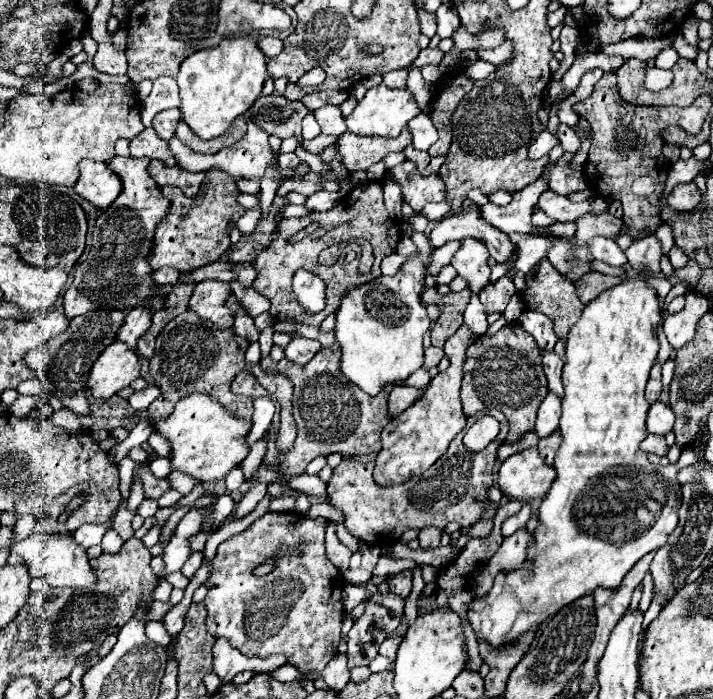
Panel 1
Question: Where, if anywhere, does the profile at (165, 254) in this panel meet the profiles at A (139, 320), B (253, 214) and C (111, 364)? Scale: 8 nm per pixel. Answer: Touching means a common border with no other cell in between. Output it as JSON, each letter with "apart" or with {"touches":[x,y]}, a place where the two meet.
{"A":"apart","B":{"touches":[239,218]},"C":"apart"}

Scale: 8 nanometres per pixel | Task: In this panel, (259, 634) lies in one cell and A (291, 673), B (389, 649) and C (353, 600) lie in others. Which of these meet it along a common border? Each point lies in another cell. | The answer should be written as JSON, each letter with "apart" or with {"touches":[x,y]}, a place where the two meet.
{"A":{"touches":[297,668]},"B":"apart","C":{"touches":[342,599]}}

